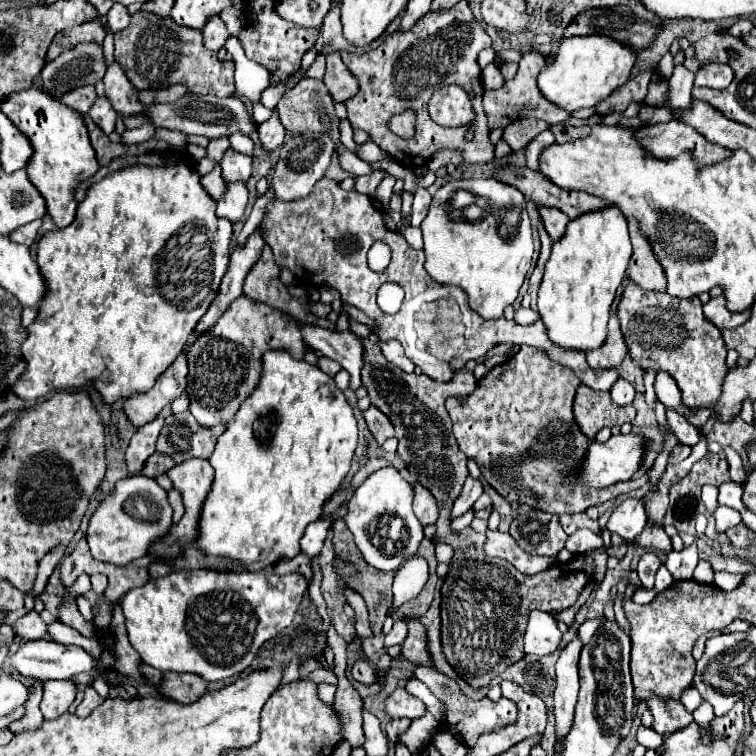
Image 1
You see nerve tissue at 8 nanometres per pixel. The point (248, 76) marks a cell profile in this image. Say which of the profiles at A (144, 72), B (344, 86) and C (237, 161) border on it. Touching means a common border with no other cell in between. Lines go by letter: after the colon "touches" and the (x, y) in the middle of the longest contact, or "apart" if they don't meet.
A: touches (233, 76)
B: apart
C: apart

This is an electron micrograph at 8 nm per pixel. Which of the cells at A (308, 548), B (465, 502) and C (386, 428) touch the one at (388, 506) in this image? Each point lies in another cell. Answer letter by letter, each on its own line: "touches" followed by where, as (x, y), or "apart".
A: touches (347, 505)
B: apart
C: apart

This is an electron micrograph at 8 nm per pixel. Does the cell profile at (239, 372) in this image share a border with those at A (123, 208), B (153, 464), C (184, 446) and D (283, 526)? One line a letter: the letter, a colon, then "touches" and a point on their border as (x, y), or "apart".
A: touches (189, 343)
B: apart
C: touches (202, 424)
D: touches (260, 375)

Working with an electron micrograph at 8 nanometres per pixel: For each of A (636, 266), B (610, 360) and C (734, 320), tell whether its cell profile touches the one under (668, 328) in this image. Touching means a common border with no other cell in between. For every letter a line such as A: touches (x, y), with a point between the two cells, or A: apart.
A: touches (643, 288)
B: touches (622, 333)
C: touches (709, 319)

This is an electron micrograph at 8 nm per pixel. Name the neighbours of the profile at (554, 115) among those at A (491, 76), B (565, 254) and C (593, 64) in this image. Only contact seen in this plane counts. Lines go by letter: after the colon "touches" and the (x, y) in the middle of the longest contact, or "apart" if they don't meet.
A: touches (496, 89)
B: apart
C: touches (544, 96)

